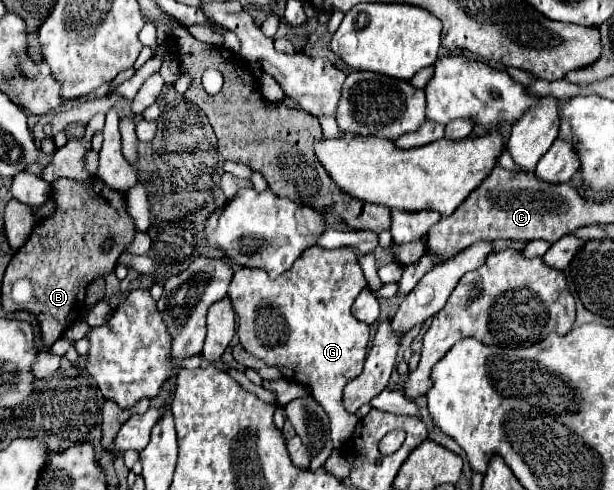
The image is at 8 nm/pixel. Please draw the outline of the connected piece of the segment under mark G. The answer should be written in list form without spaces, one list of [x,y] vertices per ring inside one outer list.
[[[310,246],[308,250],[304,250],[304,254],[300,254],[292,268],[278,278],[270,278],[264,270],[258,268],[238,268],[228,290],[228,298],[238,316],[238,338],[244,350],[264,360],[268,366],[278,368],[282,376],[290,376],[286,378],[288,382],[296,382],[312,390],[312,396],[330,416],[334,448],[344,448],[358,426],[356,414],[346,412],[342,406],[342,390],[352,378],[362,372],[370,340],[368,324],[358,321],[350,312],[358,292],[364,287],[370,288],[358,264],[358,258],[352,256],[352,252],[354,250],[348,246],[336,250]]]

